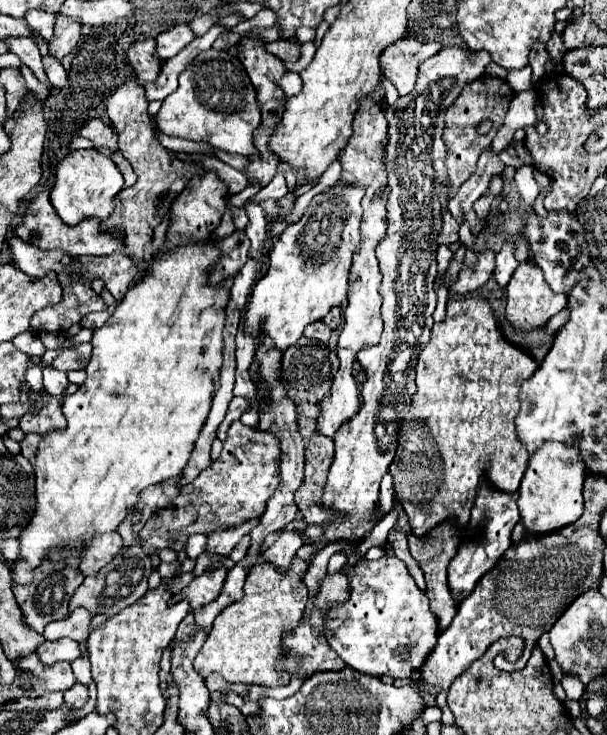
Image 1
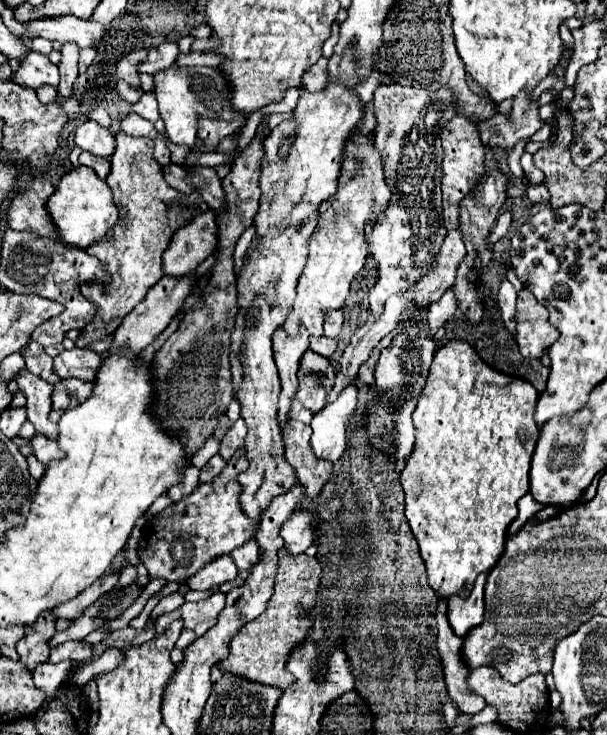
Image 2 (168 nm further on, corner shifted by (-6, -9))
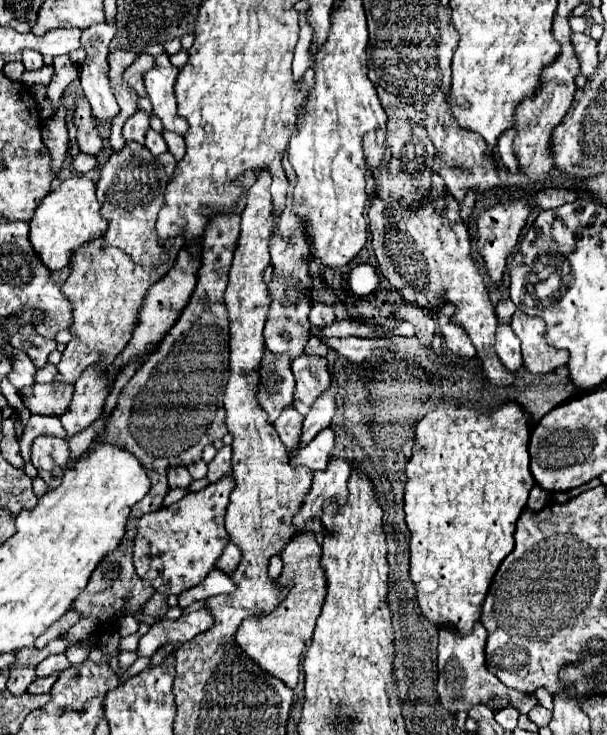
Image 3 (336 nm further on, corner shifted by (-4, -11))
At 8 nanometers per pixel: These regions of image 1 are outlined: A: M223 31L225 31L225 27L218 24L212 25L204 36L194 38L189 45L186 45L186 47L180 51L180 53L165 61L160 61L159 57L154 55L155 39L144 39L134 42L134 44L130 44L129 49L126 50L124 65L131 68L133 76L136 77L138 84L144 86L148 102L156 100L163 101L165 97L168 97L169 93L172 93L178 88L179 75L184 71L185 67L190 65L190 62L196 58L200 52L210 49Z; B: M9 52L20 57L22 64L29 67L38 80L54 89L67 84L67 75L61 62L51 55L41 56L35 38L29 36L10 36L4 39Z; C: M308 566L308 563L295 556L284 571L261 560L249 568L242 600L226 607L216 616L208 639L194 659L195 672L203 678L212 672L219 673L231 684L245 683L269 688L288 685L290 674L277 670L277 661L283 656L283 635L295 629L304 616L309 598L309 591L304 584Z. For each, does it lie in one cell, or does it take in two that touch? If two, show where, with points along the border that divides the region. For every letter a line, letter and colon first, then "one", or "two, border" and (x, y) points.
A: two, border (162, 61), (157, 76), (152, 81), (146, 82), (143, 85)
B: two, border (42, 56), (44, 72), (51, 84)
C: one

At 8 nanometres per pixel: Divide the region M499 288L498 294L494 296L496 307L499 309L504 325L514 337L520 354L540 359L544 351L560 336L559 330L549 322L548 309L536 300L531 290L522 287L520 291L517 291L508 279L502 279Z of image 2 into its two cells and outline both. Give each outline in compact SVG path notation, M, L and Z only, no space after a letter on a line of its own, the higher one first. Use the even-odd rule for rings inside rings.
M502 279L499 291L494 300L499 309L502 321L509 330L511 336L515 335L516 322L514 320L517 306L517 290L508 279Z
M526 287L517 291L514 340L520 354L541 358L542 354L560 336L559 330L549 322L549 312Z

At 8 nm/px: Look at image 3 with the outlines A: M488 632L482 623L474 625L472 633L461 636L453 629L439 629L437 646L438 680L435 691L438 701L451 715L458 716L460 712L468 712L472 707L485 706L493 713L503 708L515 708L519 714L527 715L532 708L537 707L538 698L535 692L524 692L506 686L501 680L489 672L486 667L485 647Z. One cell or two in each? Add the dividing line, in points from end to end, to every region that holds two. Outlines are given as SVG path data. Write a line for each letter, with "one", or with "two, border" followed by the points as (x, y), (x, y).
A: one

